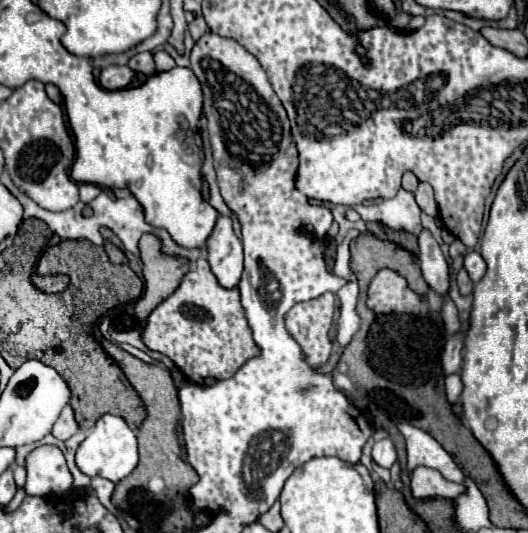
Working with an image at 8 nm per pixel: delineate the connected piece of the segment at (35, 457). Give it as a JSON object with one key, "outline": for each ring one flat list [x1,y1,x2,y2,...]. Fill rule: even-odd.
{"outline":[[55,445,35,447,25,459,25,469,27,469,25,483,27,495,61,497,73,491,73,475,67,469,61,449]]}

